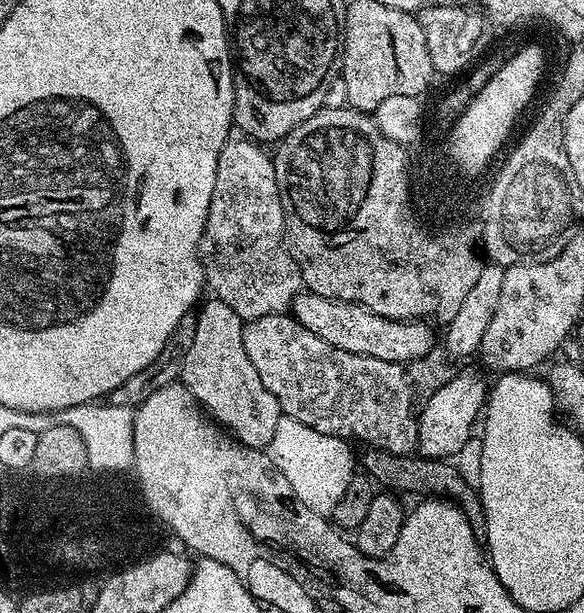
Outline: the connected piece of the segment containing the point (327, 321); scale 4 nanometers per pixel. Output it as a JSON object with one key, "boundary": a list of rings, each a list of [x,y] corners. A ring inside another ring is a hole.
{"boundary":[[[308,290],[298,292],[293,300],[291,315],[307,330],[311,330],[311,334],[323,338],[323,342],[339,350],[363,354],[367,358],[383,358],[383,362],[392,364],[408,365],[410,360],[426,356],[435,346],[433,332],[428,328],[428,323],[420,320],[383,318],[358,304],[351,304],[347,300],[323,298]]]}

